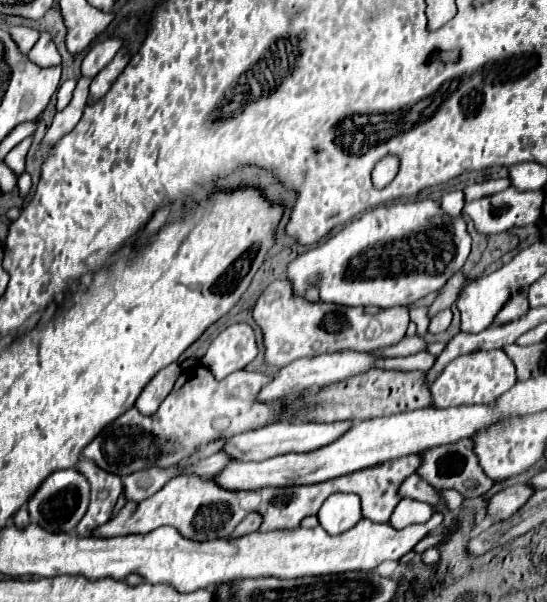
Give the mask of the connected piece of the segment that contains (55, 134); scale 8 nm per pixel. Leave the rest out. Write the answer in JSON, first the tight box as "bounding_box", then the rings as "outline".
{"bounding_box":[43,77,91,145],"outline":[[[81,77],[81,79],[77,81],[77,87],[75,87],[75,91],[73,91],[71,103],[69,103],[63,111],[59,111],[59,113],[55,115],[53,125],[47,129],[43,143],[53,145],[53,143],[57,143],[61,137],[65,137],[65,135],[75,127],[75,123],[81,119],[83,109],[85,109],[85,105],[87,105],[89,85],[91,85],[91,79],[87,79],[87,77]]]}

